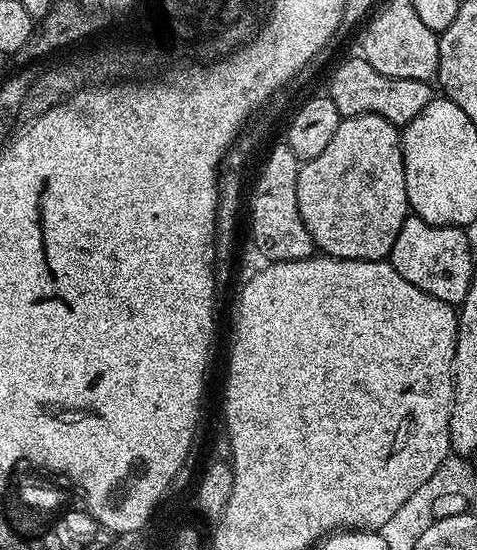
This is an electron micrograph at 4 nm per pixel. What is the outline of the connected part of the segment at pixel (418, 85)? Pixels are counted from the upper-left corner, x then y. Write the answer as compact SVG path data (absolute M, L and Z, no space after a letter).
M354 57L341 63L333 71L333 80L329 83L327 94L335 101L335 109L339 109L342 117L351 115L378 115L391 121L399 129L406 123L419 117L423 109L435 98L435 91L429 88L426 81L407 81L399 77L387 77L375 69L363 58Z

